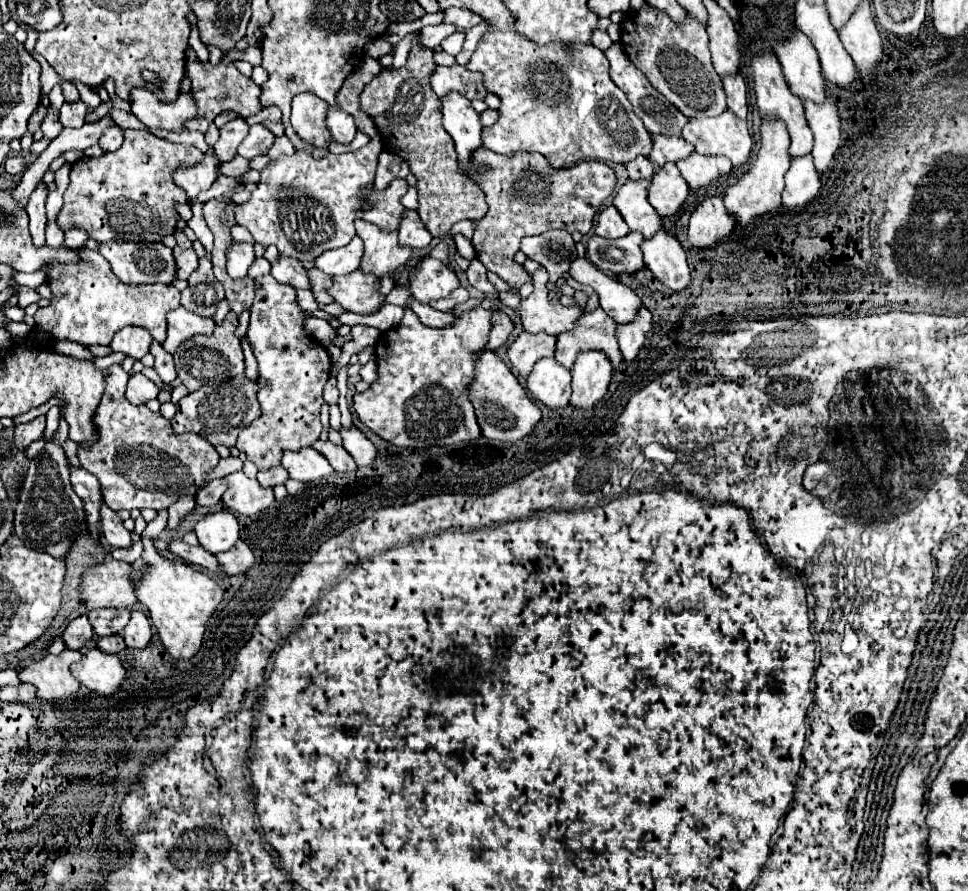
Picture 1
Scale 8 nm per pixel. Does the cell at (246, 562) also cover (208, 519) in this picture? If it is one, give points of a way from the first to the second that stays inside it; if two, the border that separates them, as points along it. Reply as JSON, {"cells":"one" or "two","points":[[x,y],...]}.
{"cells":"two","points":[[214,555],[218,554],[219,552],[226,552],[227,550],[230,550],[231,548],[233,548],[233,544],[236,544],[237,540],[240,539]]}

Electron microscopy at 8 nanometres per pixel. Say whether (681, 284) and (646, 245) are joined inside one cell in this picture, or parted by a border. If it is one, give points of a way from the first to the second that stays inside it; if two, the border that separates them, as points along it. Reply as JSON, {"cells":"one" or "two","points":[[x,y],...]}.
{"cells":"one","points":[[676,286]]}

